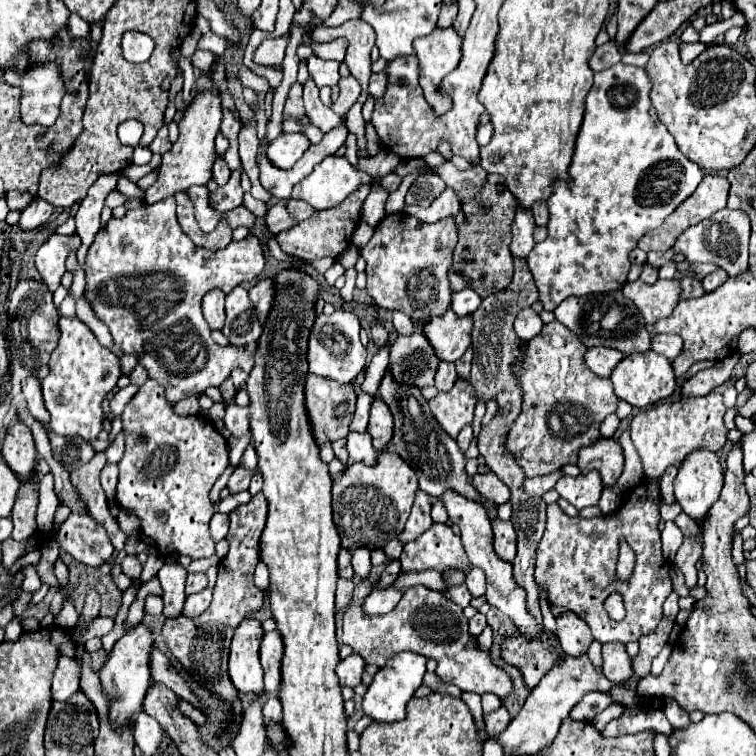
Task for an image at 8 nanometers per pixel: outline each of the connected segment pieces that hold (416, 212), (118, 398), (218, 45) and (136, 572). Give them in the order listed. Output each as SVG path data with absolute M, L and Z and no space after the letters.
M446 188L428 208L420 208L420 206L404 206L404 212L418 218L418 220L424 220L424 222L436 222L440 218L446 218L446 216L456 216L460 210L460 202L458 202L458 196L452 188Z
M130 383L127 387L118 390L114 394L112 400L110 401L110 408L114 416L122 414L126 404L139 390L139 387L134 385L135 384Z
M206 32L200 40L198 40L198 48L202 50L208 50L216 56L222 56L224 50L226 50L226 40L222 36L216 36L214 32Z
M124 556L124 560L122 560L122 572L124 572L128 578L136 580L136 578L140 576L140 572L142 572L142 564L138 562L136 556Z

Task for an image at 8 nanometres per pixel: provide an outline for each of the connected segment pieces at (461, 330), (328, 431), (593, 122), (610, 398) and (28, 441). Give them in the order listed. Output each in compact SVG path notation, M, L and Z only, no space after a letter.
M448 310L444 316L432 318L426 322L426 326L422 326L422 332L426 334L434 354L438 354L438 358L444 362L456 362L466 352L470 346L470 330L470 316L458 318L452 310Z
M308 372L306 378L306 412L310 412L310 428L314 430L314 438L318 446L322 446L326 440L334 442L338 438L348 436L348 426L352 422L356 408L356 392L352 384L340 384L328 378L320 378Z
M618 62L608 70L594 74L594 86L586 96L584 122L576 136L576 148L568 168L570 180L558 180L554 184L554 194L548 200L548 238L536 244L528 256L528 266L538 288L538 300L548 312L570 296L622 290L630 270L628 254L636 248L638 240L646 232L658 228L666 216L690 198L704 178L702 168L678 150L666 126L658 122L648 96L650 88L650 76L638 66Z
M556 320L546 324L542 332L526 344L526 354L522 354L524 356L522 364L520 368L516 368L516 374L514 374L522 388L522 412L508 432L506 448L514 456L514 460L522 466L528 478L544 476L548 472L560 470L566 464L576 464L578 450L594 444L600 438L602 420L616 412L618 398L612 392L612 382L610 378L598 378L586 366L584 362L586 350L588 348L580 342L580 338Z
M18 420L16 426L6 432L2 442L2 458L12 466L20 482L26 482L26 478L30 478L30 474L38 468L34 438L24 422Z

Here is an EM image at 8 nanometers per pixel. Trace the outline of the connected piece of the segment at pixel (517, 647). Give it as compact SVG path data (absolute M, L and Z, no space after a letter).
M520 630L502 640L500 656L506 664L512 664L522 672L528 690L532 690L540 678L558 664L556 652L550 650L546 642L542 644L542 638L526 638Z

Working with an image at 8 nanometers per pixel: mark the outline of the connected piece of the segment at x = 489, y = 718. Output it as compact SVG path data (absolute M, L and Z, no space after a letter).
M504 706L498 708L496 712L484 714L484 728L486 728L488 738L494 738L494 736L498 736L502 730L506 730L508 722L510 722L510 714L508 714L508 710L506 710Z

